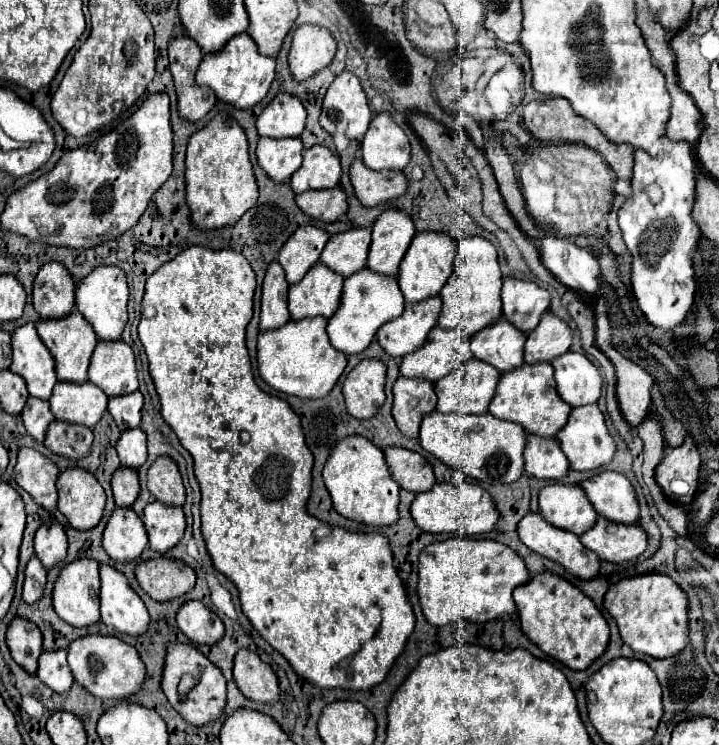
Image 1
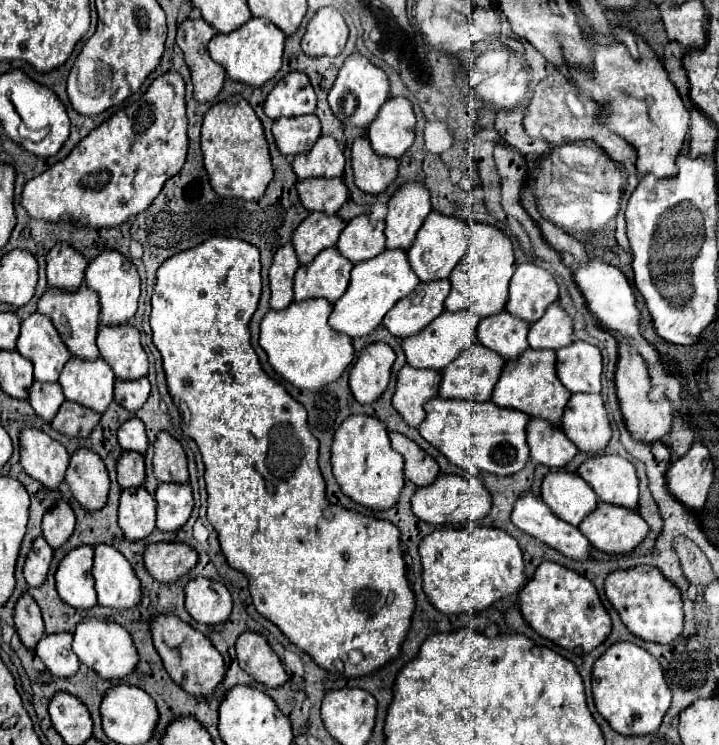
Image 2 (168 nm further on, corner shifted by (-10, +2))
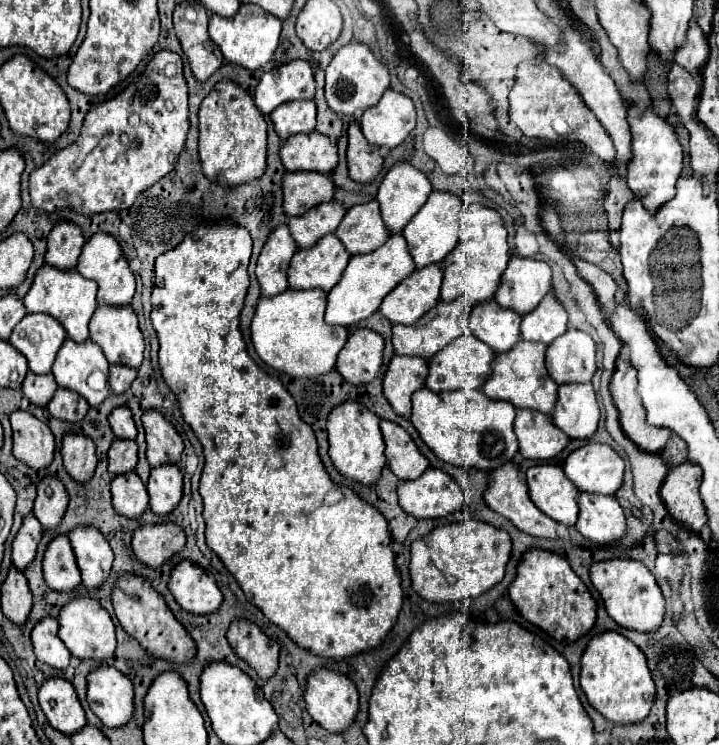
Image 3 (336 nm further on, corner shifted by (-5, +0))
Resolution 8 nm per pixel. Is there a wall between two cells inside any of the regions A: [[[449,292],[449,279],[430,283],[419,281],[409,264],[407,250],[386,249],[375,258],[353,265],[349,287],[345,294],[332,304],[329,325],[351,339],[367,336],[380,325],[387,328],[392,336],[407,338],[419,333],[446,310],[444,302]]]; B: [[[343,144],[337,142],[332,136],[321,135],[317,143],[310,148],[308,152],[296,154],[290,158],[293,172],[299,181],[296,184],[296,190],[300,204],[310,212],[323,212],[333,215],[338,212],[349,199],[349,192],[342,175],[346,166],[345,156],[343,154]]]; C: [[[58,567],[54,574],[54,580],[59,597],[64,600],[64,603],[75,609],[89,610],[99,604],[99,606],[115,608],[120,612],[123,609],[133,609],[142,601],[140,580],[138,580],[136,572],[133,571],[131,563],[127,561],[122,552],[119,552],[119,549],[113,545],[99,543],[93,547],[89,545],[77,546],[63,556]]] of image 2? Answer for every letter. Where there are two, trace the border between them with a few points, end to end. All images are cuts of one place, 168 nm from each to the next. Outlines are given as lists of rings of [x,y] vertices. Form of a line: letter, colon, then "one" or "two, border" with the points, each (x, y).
A: two, border (419, 281), (413, 292), (401, 298), (382, 318), (382, 324)
B: two, border (341, 177), (311, 177), (299, 180)
C: two, border (92, 547), (91, 575), (98, 603)

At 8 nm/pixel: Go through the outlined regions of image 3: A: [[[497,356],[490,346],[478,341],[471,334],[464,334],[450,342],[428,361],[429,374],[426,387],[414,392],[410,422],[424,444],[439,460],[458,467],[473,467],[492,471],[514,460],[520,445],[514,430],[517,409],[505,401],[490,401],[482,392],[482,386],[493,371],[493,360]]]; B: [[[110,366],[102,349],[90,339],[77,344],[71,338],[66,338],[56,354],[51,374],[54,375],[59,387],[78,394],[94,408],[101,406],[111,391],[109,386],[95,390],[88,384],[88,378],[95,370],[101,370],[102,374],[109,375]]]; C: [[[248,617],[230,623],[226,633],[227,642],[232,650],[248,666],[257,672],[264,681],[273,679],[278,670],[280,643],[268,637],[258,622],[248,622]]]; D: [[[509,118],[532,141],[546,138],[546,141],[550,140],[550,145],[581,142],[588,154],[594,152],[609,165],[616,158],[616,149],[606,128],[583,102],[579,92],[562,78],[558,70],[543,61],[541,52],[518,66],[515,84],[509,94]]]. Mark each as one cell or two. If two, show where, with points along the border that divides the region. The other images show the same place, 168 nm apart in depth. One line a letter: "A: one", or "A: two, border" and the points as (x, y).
A: two, border (425, 388), (427, 387), (434, 392), (463, 388), (479, 389), (481, 391)
B: one
C: one
D: one

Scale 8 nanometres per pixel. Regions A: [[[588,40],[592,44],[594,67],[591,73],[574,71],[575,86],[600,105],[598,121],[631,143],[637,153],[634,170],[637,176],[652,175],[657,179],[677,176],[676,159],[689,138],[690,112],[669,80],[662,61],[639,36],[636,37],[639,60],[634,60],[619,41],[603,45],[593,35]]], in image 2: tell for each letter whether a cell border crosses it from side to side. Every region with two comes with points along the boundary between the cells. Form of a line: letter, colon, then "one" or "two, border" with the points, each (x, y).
A: one

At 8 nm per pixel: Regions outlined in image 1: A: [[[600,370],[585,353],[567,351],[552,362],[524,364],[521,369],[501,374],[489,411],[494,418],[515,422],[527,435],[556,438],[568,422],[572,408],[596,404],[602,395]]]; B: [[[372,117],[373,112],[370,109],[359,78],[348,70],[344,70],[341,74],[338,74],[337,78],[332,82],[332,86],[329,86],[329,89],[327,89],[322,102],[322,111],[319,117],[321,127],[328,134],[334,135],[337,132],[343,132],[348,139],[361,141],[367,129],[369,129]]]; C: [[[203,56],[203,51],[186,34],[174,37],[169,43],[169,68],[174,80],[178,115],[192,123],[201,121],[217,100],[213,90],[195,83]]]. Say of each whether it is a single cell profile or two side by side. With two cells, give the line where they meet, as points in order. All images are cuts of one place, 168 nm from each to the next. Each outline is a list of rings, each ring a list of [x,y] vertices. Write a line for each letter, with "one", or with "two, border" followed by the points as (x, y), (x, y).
A: two, border (550, 363), (553, 368), (556, 392), (572, 407)
B: one
C: one

